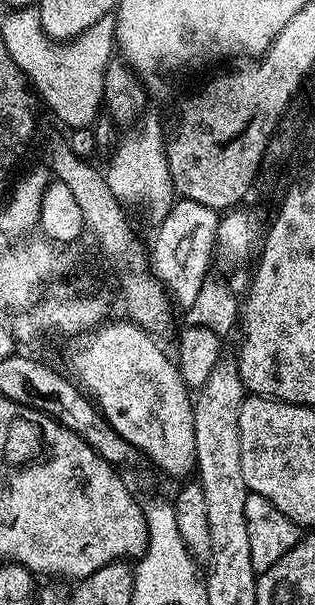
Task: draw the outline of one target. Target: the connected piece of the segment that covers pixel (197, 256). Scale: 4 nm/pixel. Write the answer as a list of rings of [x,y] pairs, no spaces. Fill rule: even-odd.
[[[176,199],[169,214],[154,229],[155,241],[149,244],[149,267],[163,283],[172,301],[185,310],[193,306],[201,286],[209,279],[213,265],[215,239],[219,233],[220,213],[200,202]]]

